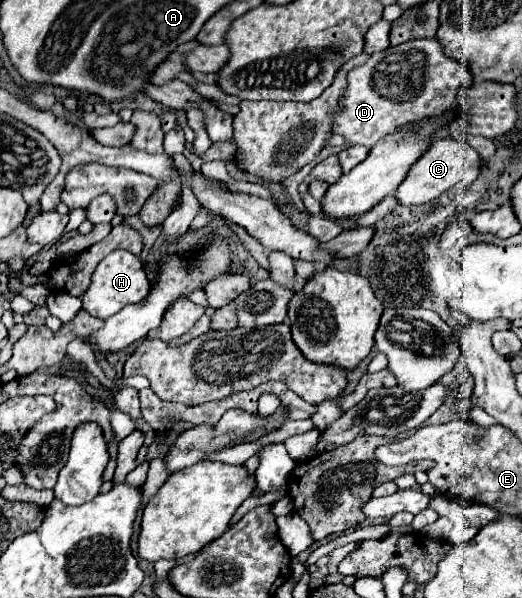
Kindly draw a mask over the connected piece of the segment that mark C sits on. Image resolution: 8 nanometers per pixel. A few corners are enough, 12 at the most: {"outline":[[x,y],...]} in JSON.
{"outline":[[450,138],[410,166],[394,198],[432,202],[458,182],[472,184],[482,160]]}

